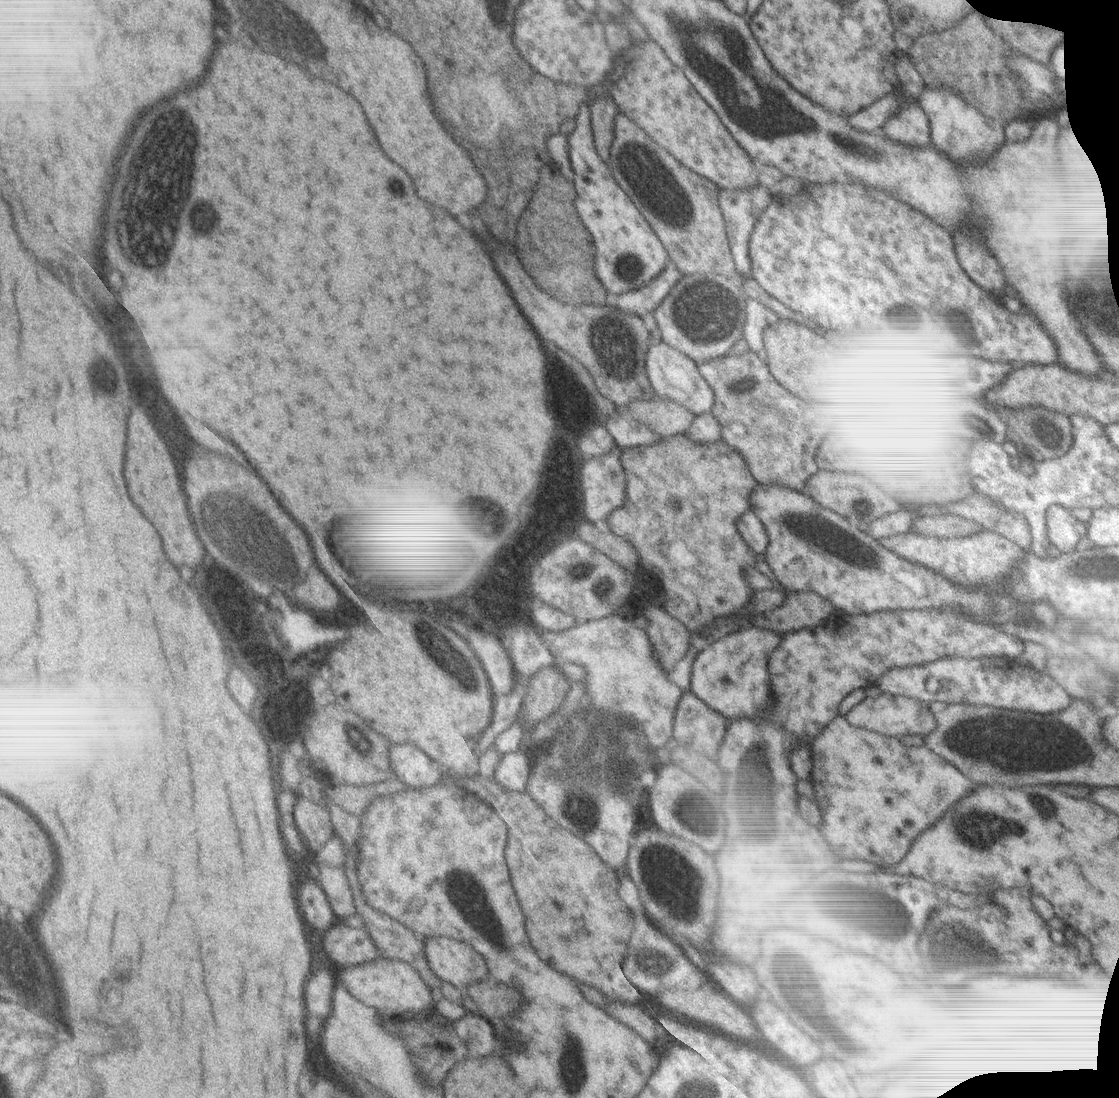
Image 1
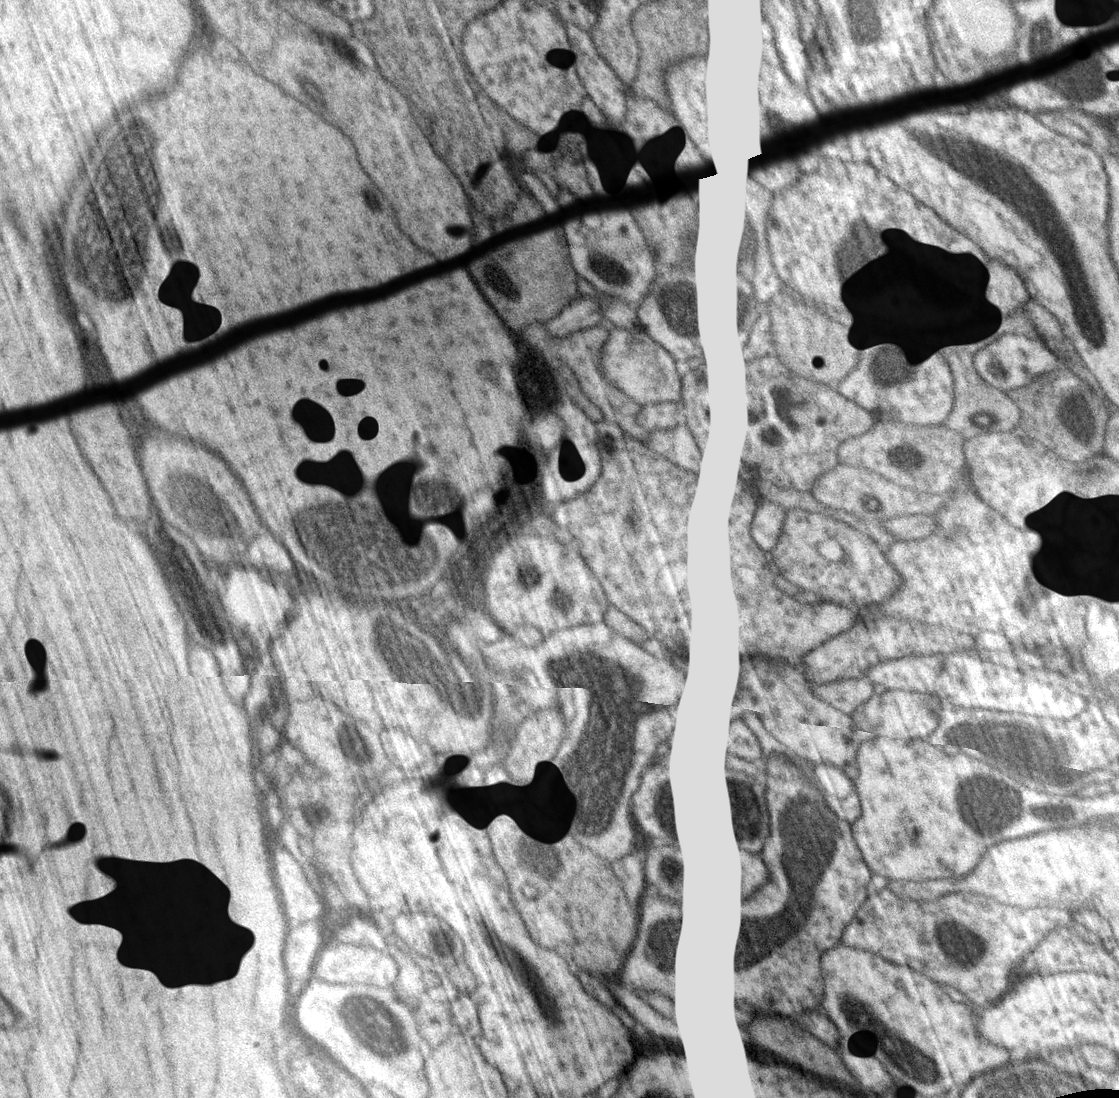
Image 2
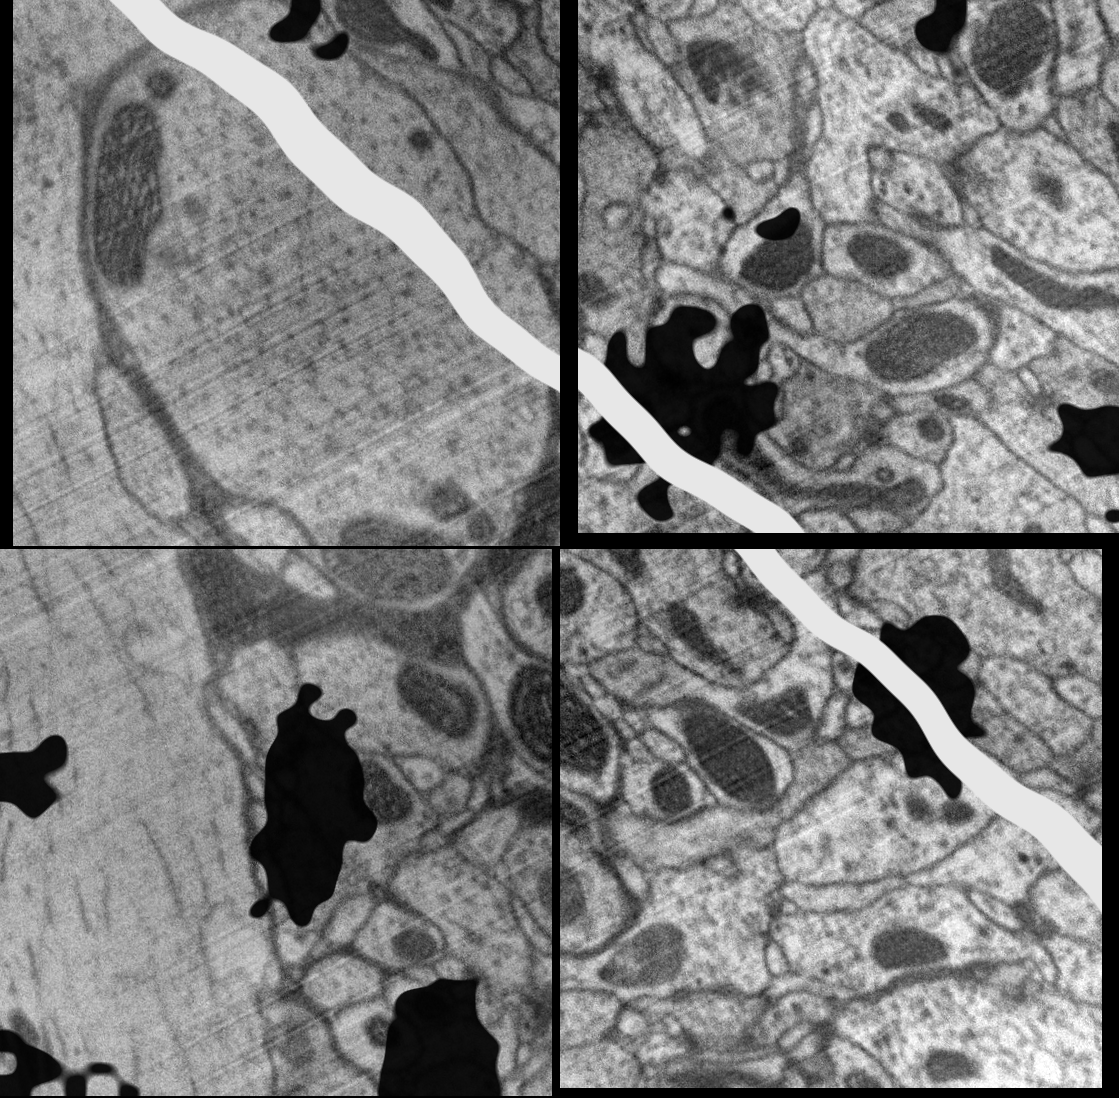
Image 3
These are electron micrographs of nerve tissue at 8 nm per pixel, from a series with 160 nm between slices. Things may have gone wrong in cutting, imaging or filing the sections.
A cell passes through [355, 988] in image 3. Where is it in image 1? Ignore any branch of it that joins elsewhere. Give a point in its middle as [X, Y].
[395, 987]

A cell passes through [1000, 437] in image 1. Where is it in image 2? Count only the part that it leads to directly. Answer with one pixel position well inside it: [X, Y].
[977, 410]

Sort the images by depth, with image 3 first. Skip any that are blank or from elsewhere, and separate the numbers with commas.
3, 2, 1

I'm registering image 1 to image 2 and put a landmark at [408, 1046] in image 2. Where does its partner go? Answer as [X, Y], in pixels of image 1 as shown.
[425, 1061]

